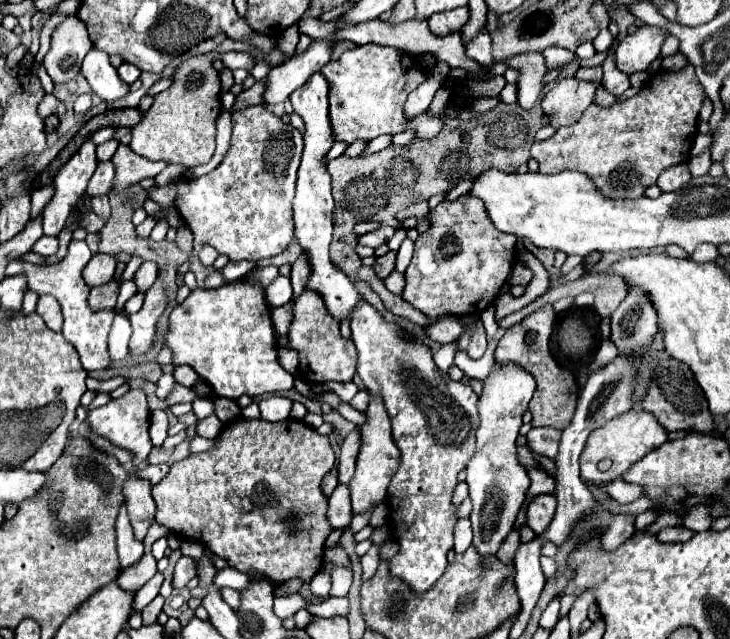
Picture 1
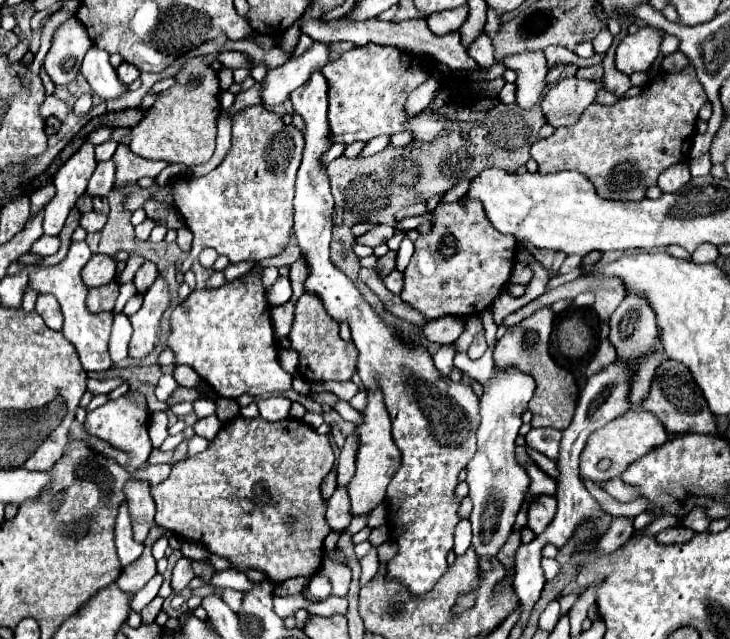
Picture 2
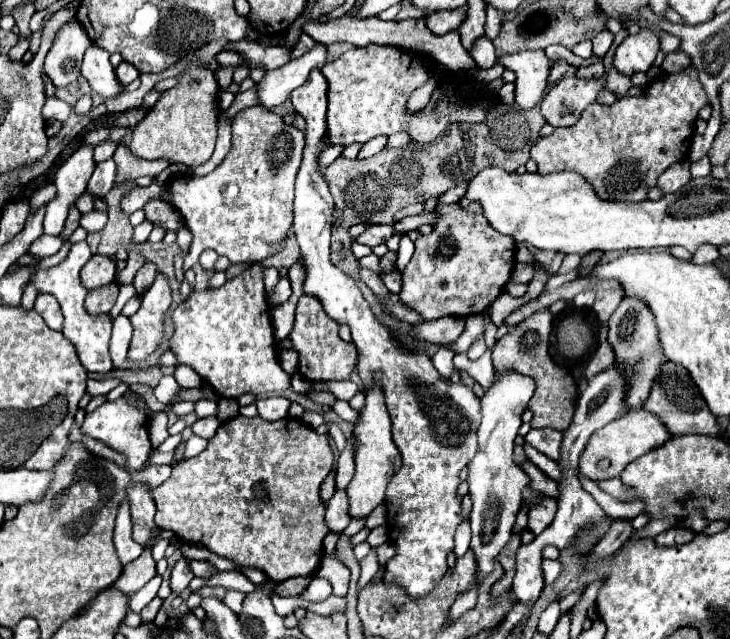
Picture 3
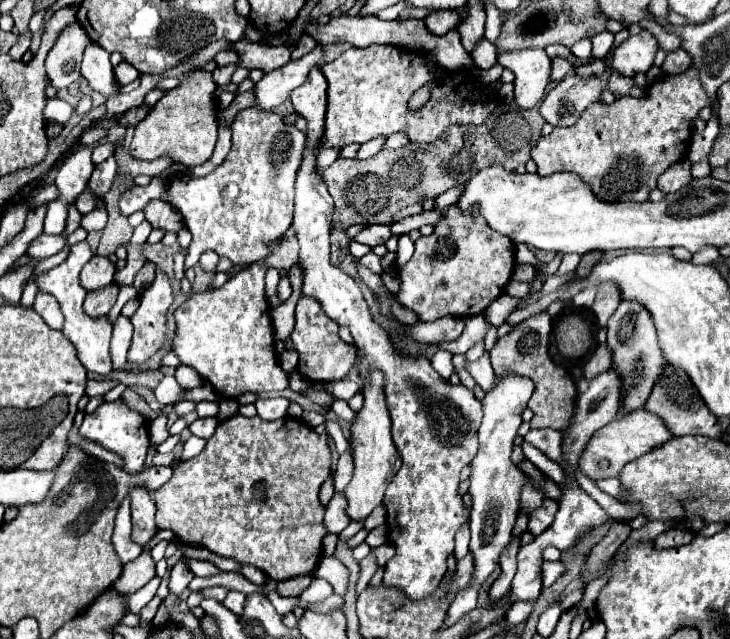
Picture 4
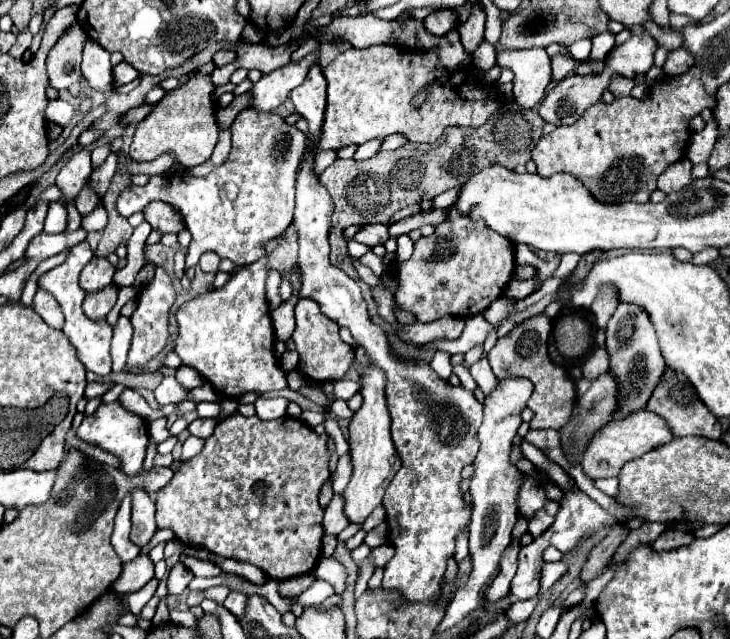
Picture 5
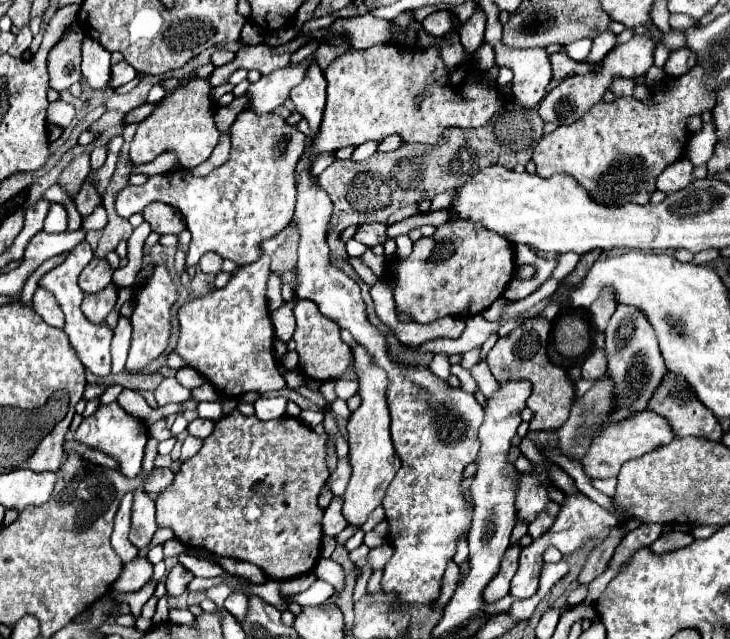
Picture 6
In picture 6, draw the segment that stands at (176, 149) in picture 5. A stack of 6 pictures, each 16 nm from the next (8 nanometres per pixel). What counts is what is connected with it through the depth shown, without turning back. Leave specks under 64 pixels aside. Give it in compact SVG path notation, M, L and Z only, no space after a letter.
M184 78L182 84L164 96L154 112L138 124L134 140L130 144L130 160L136 164L152 162L162 152L174 152L184 168L194 168L210 158L218 144L218 128L214 124L214 102L210 98L210 78Z

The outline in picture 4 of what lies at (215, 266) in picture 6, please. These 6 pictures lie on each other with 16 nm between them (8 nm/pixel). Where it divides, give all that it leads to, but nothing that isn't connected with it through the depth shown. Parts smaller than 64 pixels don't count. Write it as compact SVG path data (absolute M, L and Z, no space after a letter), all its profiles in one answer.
M206 250L202 256L200 256L200 266L206 270L206 272L216 272L216 262L218 262L218 256L210 250Z

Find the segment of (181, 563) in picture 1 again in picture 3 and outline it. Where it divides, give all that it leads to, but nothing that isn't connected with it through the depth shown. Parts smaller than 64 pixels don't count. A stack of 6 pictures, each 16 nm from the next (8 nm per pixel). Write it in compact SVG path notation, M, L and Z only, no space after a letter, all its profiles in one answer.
M188 558L178 560L176 566L174 566L174 570L172 570L172 580L170 580L172 592L174 592L174 594L182 592L192 578L194 578L194 572L192 572L192 568L190 568L190 560L188 560Z

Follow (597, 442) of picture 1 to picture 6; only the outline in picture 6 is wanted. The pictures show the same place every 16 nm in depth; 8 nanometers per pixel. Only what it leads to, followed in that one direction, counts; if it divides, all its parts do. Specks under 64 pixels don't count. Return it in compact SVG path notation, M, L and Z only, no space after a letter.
M642 410L642 412L636 412L620 422L612 422L608 428L604 428L592 440L588 452L584 454L584 458L580 462L584 466L584 472L590 478L610 478L610 476L618 476L624 462L628 462L632 458L640 458L642 454L652 452L672 440L674 440L674 432L668 426L668 422L662 416L658 416L656 412Z

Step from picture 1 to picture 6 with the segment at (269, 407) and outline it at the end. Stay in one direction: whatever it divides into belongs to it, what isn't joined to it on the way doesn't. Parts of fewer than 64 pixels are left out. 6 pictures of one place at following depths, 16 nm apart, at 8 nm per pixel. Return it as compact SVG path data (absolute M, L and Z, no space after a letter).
M260 396L256 402L254 402L254 408L256 408L256 416L260 420L276 420L276 418L282 418L286 414L286 404L288 400L286 398L264 398Z

